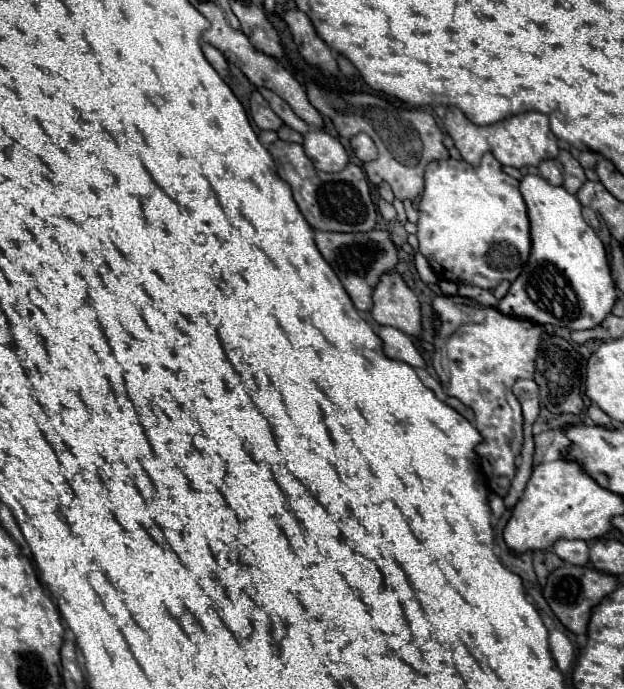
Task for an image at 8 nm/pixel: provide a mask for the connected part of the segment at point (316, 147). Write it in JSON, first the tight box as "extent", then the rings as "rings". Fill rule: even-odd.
{"extent":[303,129,347,173],"rings":[[[311,129],[305,135],[303,149],[319,171],[335,173],[343,171],[343,167],[347,165],[347,151],[335,137],[331,137],[323,129]]]}

